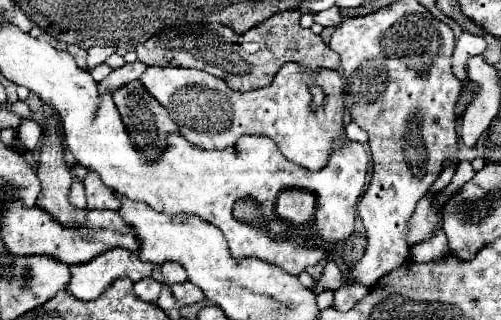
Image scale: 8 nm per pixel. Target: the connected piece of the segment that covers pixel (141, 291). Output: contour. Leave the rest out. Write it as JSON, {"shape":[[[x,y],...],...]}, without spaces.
{"shape":[[[143,278],[139,282],[135,282],[135,296],[141,298],[143,302],[151,302],[155,304],[157,298],[159,298],[159,292],[161,292],[161,284],[155,282],[153,278]]]}

